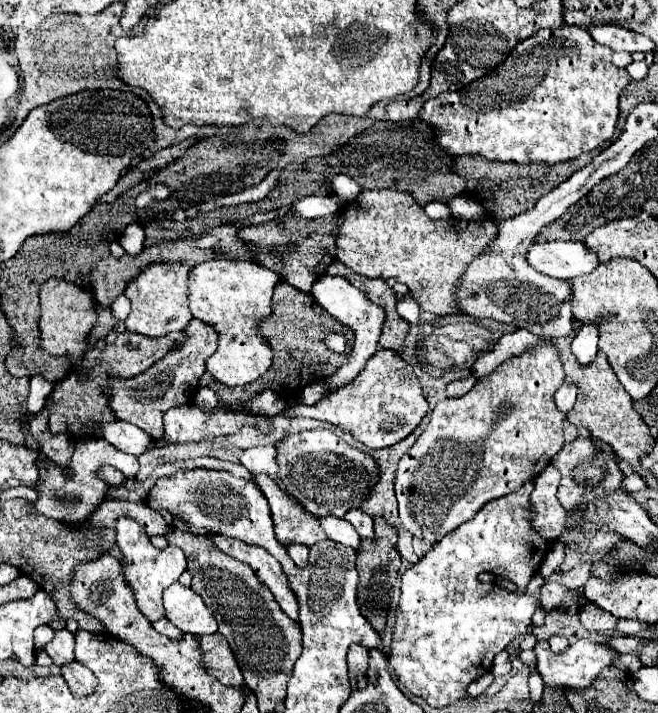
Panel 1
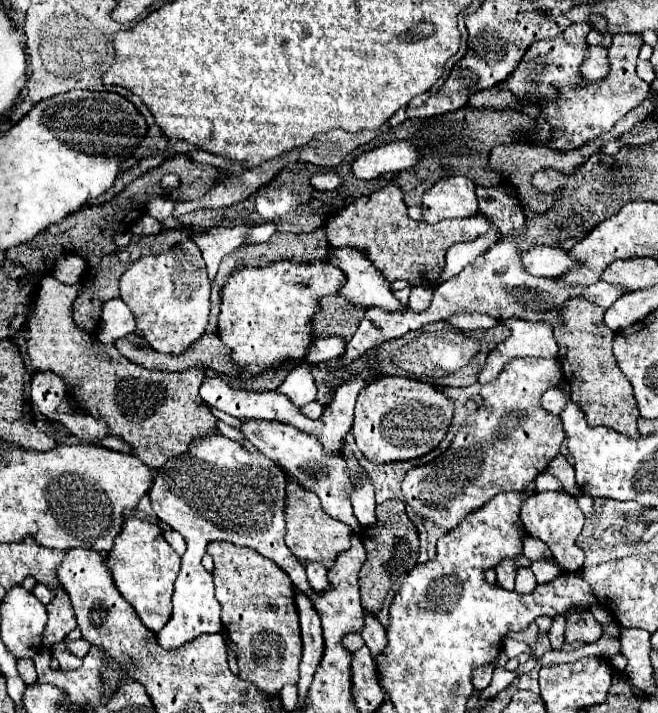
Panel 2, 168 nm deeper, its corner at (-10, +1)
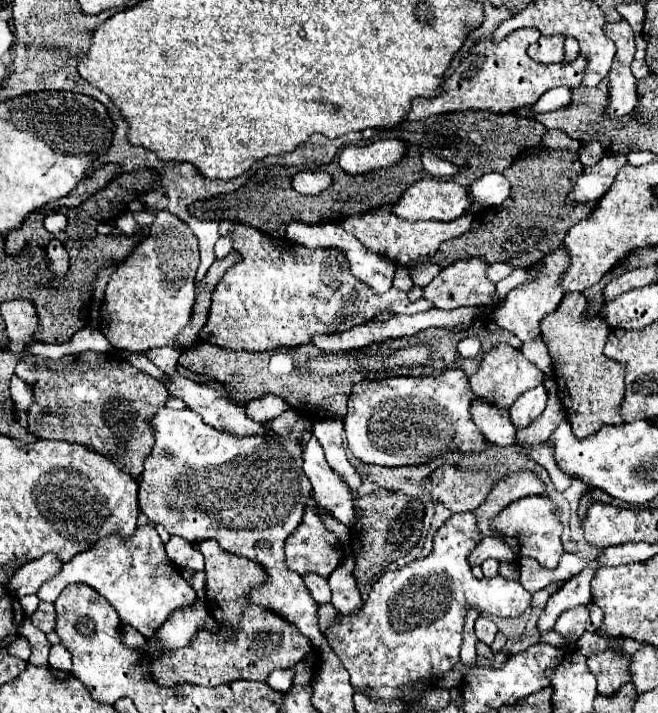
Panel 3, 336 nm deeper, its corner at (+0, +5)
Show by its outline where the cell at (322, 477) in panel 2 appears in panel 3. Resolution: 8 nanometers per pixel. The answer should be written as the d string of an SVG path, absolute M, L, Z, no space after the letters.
M180 374L168 376L168 394L180 398L192 412L202 416L202 420L216 430L236 434L236 436L254 436L264 434L264 426L258 426L244 414L244 406L234 406L228 398L220 396L208 386L200 386Z

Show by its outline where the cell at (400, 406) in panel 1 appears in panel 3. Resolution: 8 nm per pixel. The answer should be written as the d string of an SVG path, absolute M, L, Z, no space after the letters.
M444 370L438 376L396 376L376 382L360 382L354 386L344 422L348 448L362 462L376 466L418 466L438 458L438 454L444 456L456 450L464 454L482 452L486 450L488 440L472 422L470 406L474 400L478 400L478 396L472 392L464 370Z

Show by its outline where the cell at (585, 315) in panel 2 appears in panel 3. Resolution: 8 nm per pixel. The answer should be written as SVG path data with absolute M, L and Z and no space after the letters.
M566 292L560 306L542 318L540 332L552 358L552 370L558 384L558 398L566 410L572 434L586 438L606 424L622 422L618 406L624 398L624 364L602 354L610 328L602 316L586 318L586 300L580 292Z

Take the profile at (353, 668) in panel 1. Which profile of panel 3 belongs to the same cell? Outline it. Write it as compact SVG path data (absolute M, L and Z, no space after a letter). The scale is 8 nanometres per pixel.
M330 604L318 606L318 628L320 628L320 632L326 632L326 628L330 626L330 622L334 622L336 614L338 614L338 612L336 612L334 606L330 606Z

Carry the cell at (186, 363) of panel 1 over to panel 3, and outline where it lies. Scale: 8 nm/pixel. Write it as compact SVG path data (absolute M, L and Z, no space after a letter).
M12 300L2 304L2 316L6 322L12 354L20 354L22 360L16 366L16 376L32 386L34 390L34 404L28 408L28 432L34 434L38 440L66 440L82 444L108 460L112 460L122 472L138 478L142 472L142 464L154 446L154 432L148 424L148 418L154 416L166 404L166 388L156 388L156 378L148 376L146 372L134 368L130 362L116 358L108 352L82 352L70 354L60 360L44 360L40 356L32 356L24 352L24 346L30 344L34 338L34 330L38 328L38 316L34 304L28 300Z

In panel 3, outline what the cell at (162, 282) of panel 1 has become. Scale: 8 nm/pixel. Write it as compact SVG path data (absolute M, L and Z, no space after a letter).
M164 210L156 212L148 236L134 248L130 258L126 258L122 266L118 266L118 270L108 282L100 306L100 330L106 336L106 340L116 350L128 350L128 352L146 352L150 348L174 346L176 334L190 322L190 314L196 298L194 276L198 264L200 264L198 238L194 236L194 232L178 216Z

